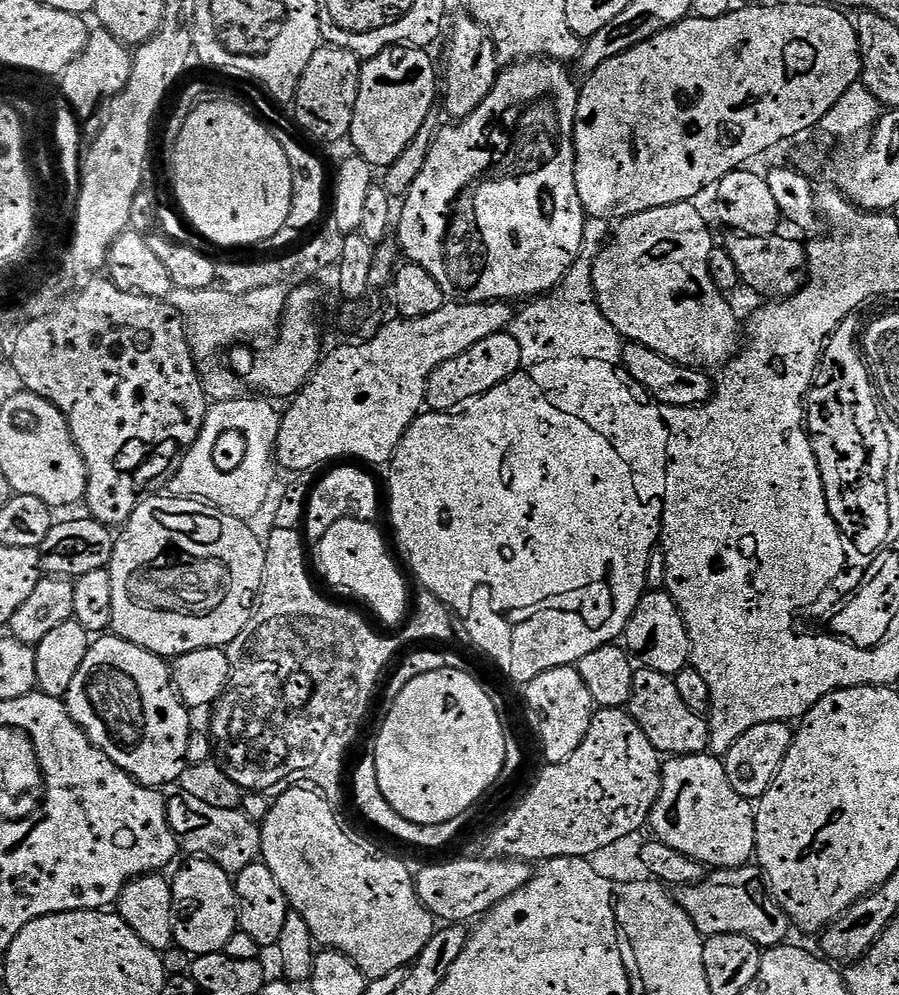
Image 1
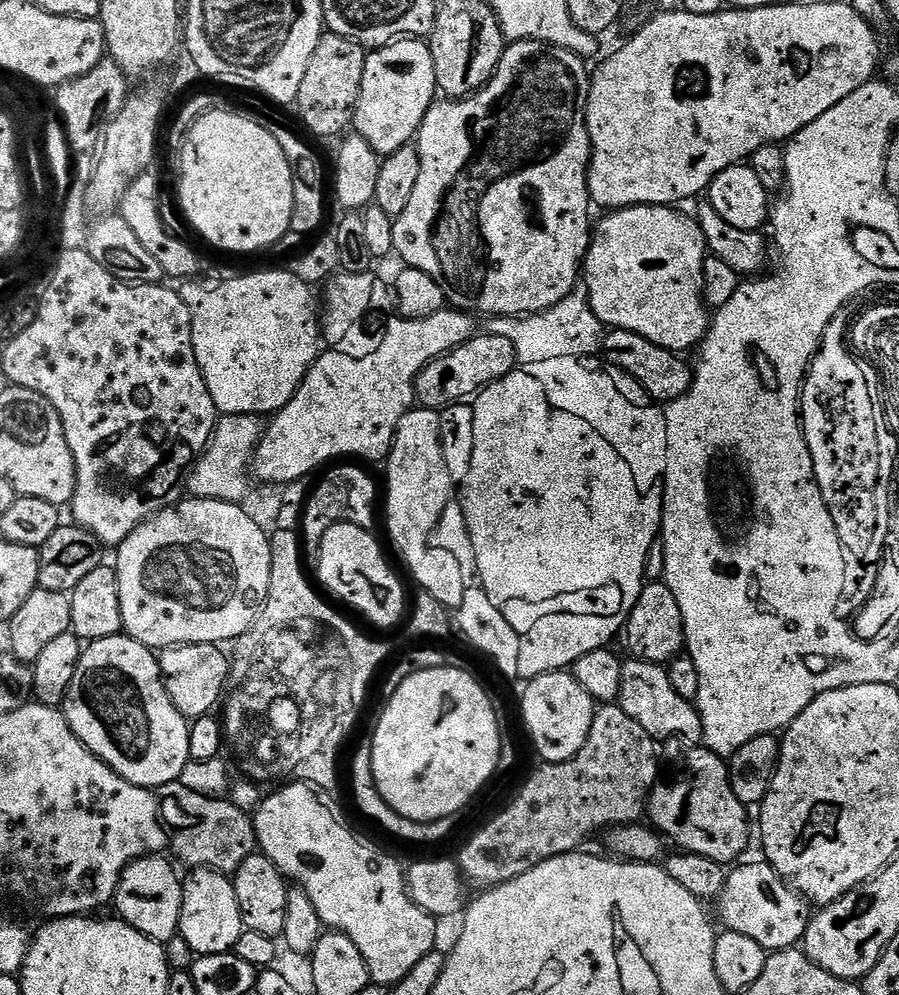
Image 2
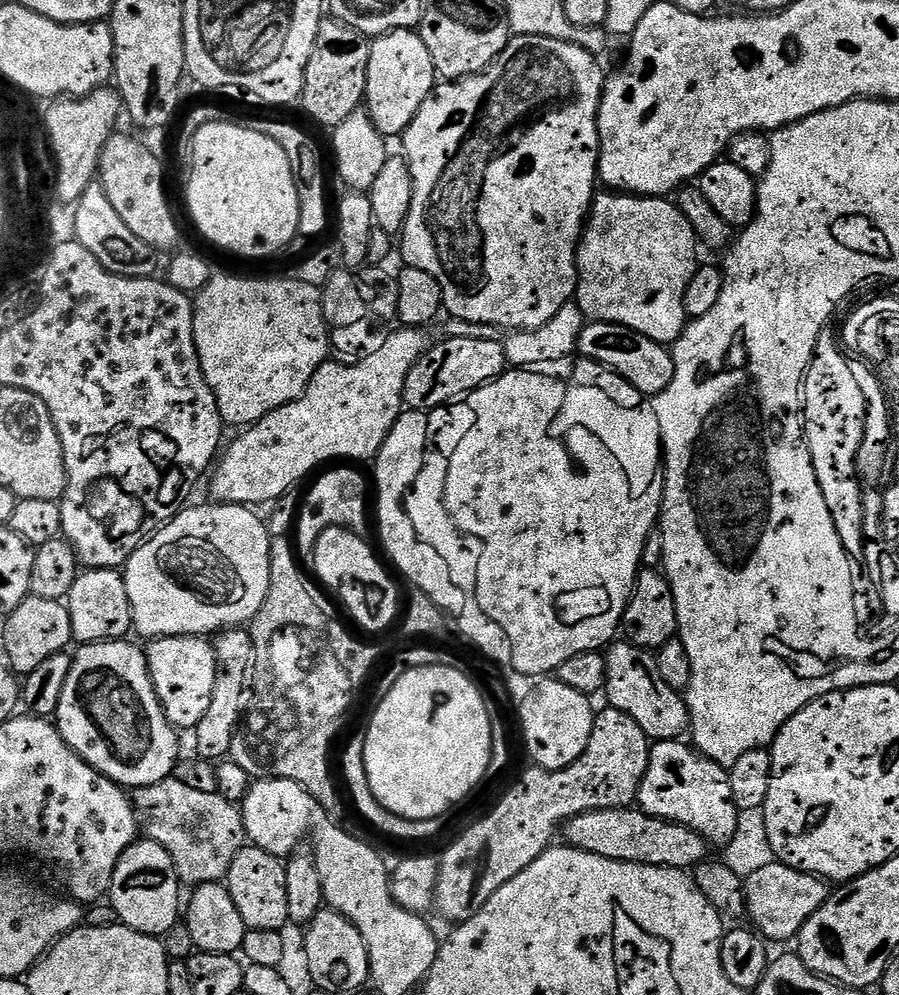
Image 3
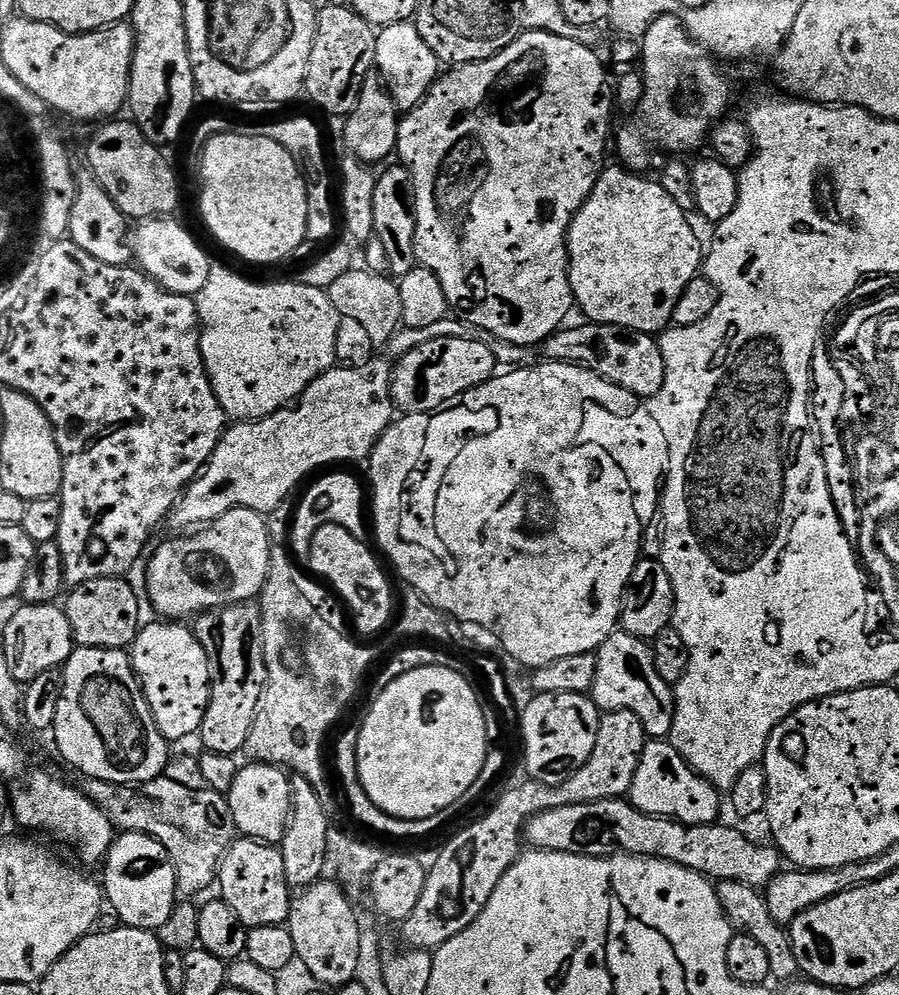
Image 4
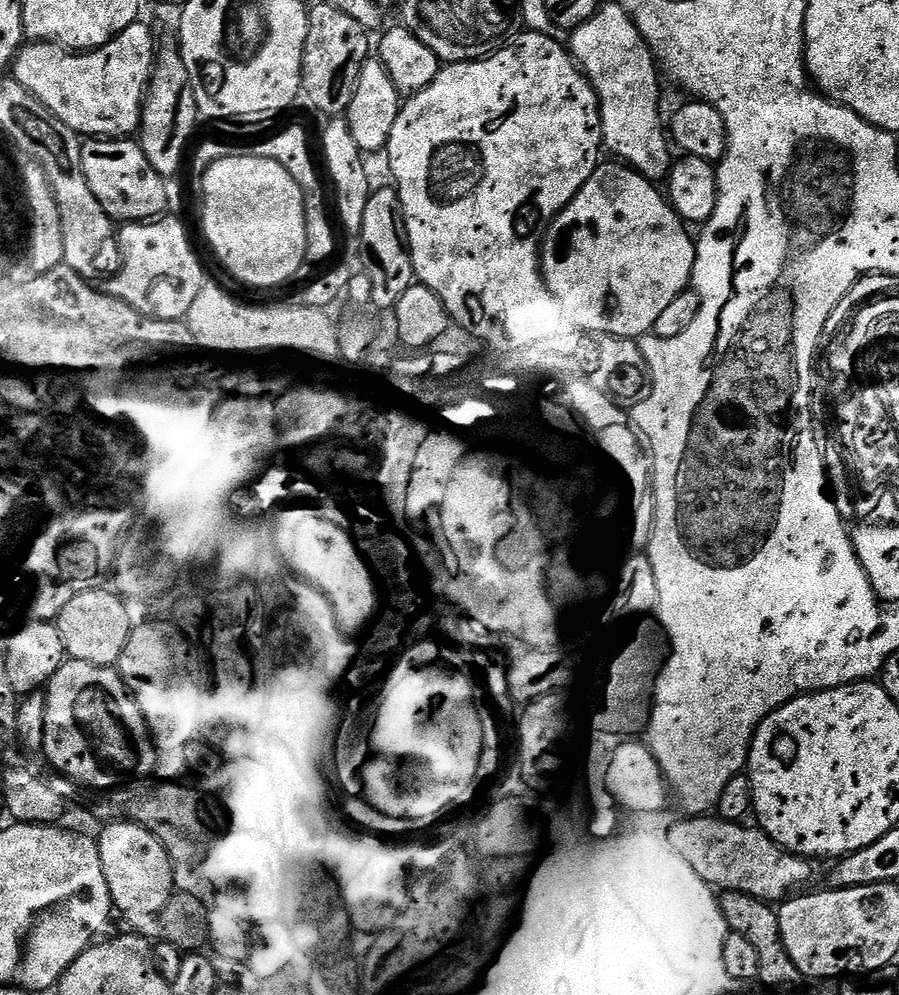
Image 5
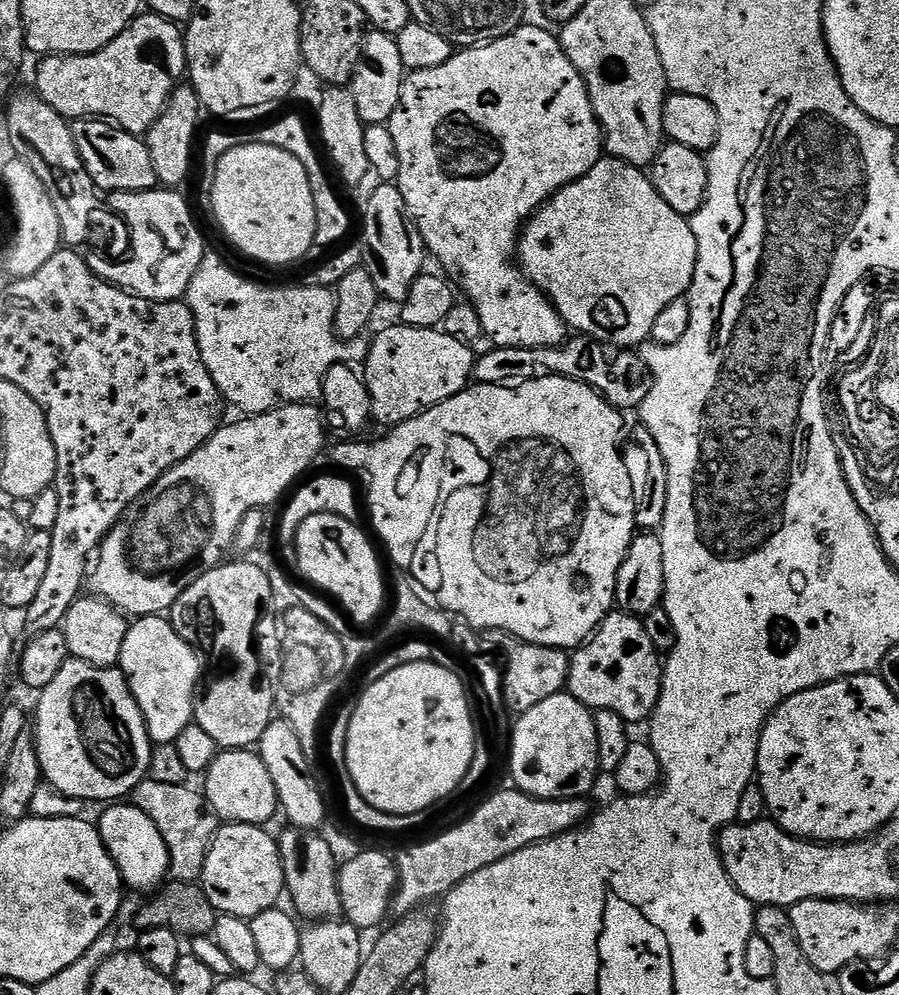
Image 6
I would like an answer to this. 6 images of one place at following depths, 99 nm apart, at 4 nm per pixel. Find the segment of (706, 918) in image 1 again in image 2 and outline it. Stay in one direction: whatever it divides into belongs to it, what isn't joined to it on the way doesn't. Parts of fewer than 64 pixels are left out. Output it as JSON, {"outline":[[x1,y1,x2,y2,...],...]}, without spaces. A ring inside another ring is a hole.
{"outline":[[741,863,736,866,741,868,733,867,727,873,724,889,718,897,720,920,727,931,746,934,746,938,754,938,754,942,758,942,758,946,763,948,795,948,803,941,808,929,809,901,805,900,791,884,785,882,768,863,759,863]]}

